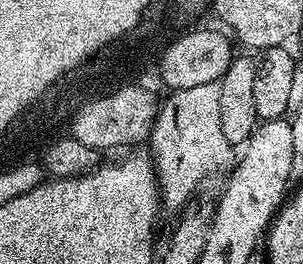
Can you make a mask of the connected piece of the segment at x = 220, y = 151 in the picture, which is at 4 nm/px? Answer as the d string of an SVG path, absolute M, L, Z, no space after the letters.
M219 82L195 85L192 89L173 91L170 99L160 104L157 118L153 120L153 133L149 136L148 146L153 146L151 158L153 170L157 173L157 190L162 204L169 207L184 208L194 198L197 186L208 175L216 173L220 167L228 168L235 159L235 147L223 137L223 124L219 118Z

